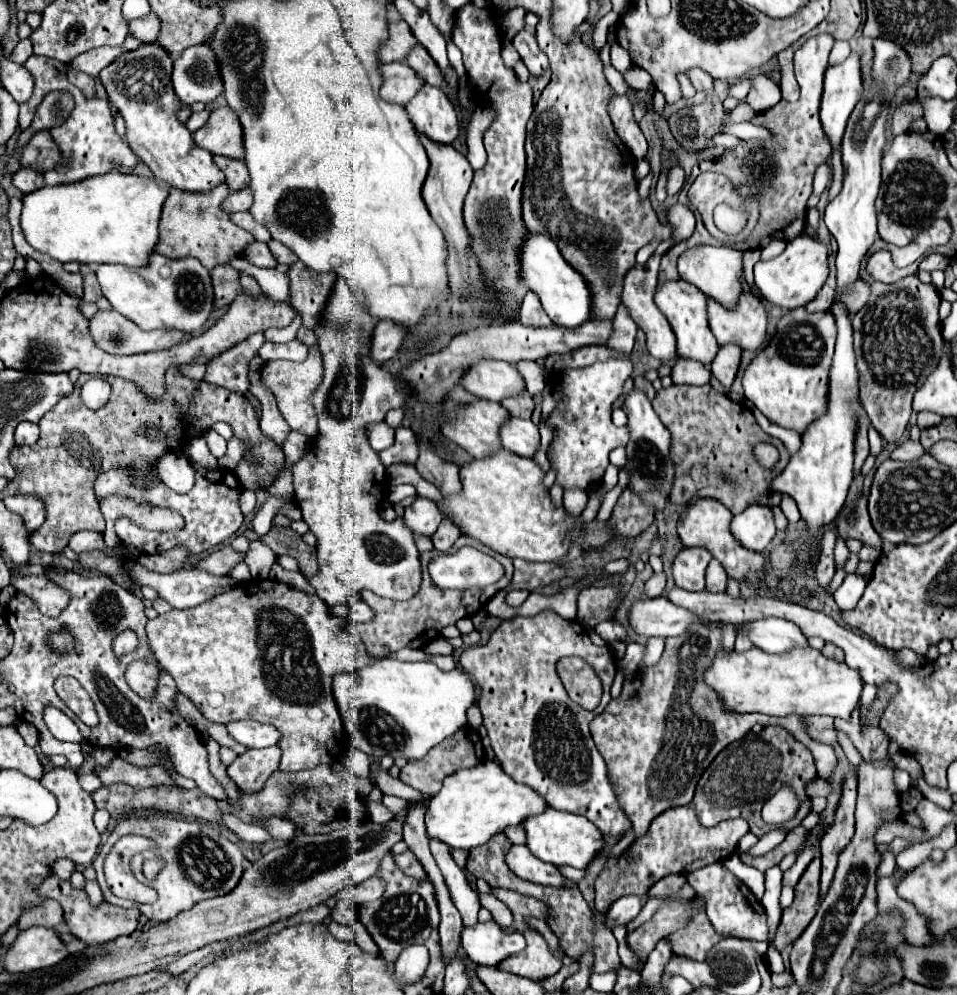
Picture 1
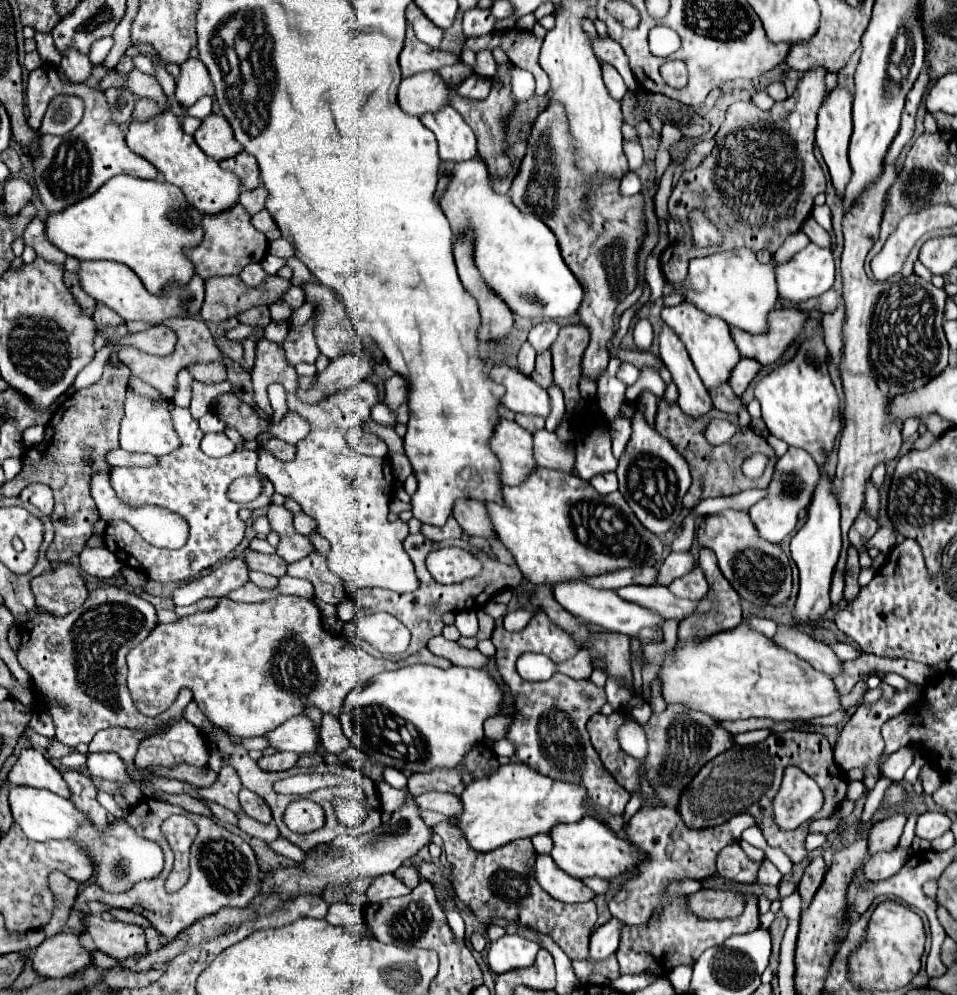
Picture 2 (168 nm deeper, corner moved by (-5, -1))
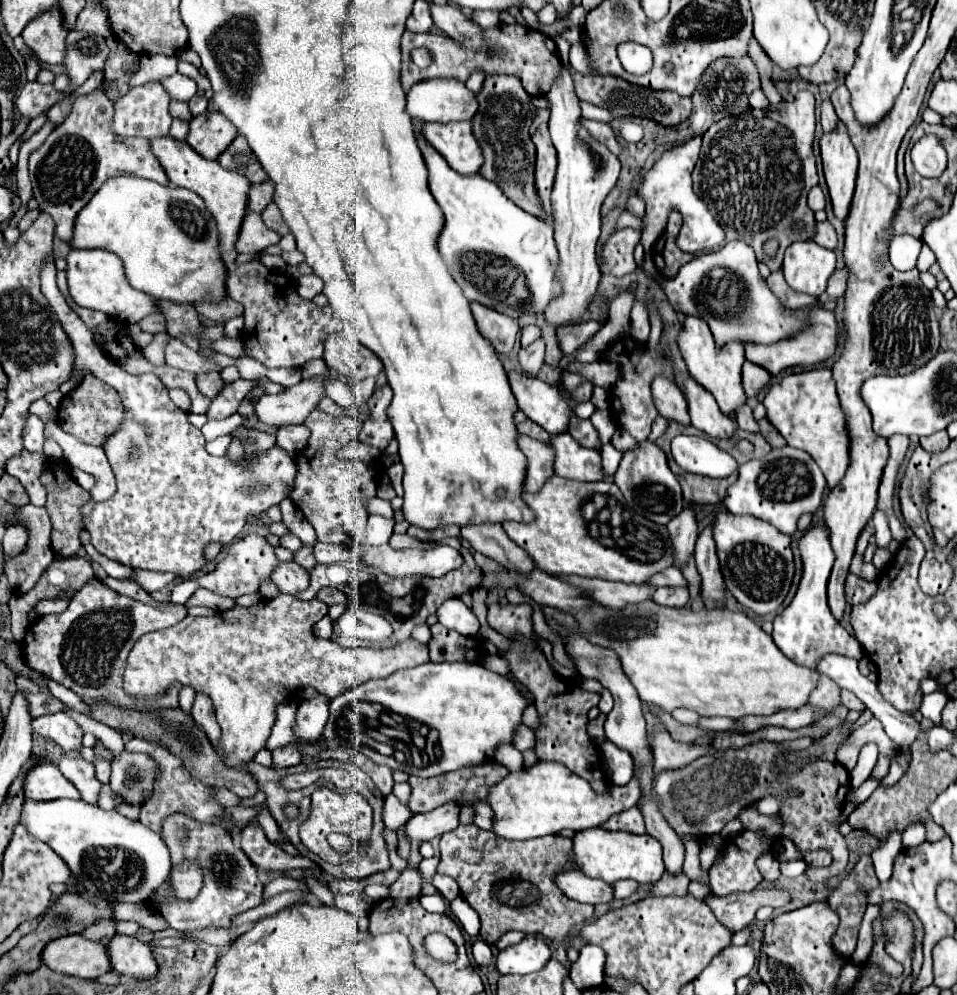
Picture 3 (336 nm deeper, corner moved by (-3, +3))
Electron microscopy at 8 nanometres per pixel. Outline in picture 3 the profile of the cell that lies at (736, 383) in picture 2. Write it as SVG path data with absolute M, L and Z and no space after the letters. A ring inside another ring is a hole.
M746 362L744 368L742 368L742 384L744 384L744 390L746 390L746 396L752 398L752 396L758 396L758 392L770 382L772 374L764 368L760 368L758 364L752 364L752 362Z

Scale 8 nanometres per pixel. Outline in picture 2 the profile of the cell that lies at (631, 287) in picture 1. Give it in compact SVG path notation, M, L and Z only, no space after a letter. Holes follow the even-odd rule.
M662 324L660 332L658 332L658 342L660 342L660 360L670 370L672 380L680 392L678 406L686 414L702 416L702 414L710 412L712 410L710 394L708 394L706 386L702 384L694 364L690 362L690 356L686 352L684 344L680 342L678 334L668 324Z

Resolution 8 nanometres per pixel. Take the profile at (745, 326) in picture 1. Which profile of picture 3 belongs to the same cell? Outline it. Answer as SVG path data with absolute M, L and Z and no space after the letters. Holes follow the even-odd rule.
M816 308L810 316L810 326L802 332L798 332L794 338L770 344L770 346L756 346L756 344L746 344L746 360L766 368L770 374L778 376L782 370L790 366L812 366L818 362L826 362L830 356L834 356L838 348L838 320L836 314L824 308Z

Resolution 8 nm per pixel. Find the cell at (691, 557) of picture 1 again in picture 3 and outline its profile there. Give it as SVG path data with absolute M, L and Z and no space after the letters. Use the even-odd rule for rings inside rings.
M656 588L652 600L668 608L684 608L688 604L688 588Z

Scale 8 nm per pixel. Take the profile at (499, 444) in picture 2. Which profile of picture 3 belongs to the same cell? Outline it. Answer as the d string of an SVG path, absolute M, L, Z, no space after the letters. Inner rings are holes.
M518 436L518 446L528 458L526 492L540 492L544 482L554 476L554 450L530 436Z

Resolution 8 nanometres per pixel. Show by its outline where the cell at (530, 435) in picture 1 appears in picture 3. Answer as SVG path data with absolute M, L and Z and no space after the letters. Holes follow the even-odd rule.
M570 434L552 436L550 446L556 450L554 470L558 476L578 482L606 480L598 450L582 448Z

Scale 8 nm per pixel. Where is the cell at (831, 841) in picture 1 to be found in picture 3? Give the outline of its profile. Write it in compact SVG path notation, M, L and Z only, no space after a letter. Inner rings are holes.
M862 856L854 870L844 880L840 880L840 886L828 896L832 910L840 914L840 928L834 934L832 944L844 958L850 958L856 948L860 922L868 906L868 892L878 888L878 884L880 882L874 874L870 856Z

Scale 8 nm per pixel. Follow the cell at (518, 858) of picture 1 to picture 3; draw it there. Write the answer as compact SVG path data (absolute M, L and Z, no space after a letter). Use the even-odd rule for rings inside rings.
M562 872L556 876L556 884L560 890L576 902L586 904L606 904L614 900L614 890L604 880L592 880L584 876L584 872Z

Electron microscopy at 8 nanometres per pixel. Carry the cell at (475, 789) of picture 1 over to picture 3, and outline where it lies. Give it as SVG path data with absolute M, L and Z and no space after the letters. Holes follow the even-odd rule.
M538 762L532 768L520 772L510 772L504 782L492 788L488 794L488 804L494 810L494 832L508 840L528 840L546 834L558 834L564 828L574 832L596 828L604 824L610 816L636 806L640 794L640 774L632 776L626 786L608 784L608 792L598 794L592 790L590 782L570 772L560 762Z

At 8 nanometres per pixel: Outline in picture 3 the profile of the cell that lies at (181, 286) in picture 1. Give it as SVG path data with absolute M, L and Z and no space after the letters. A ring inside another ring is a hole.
M72 248L66 256L66 276L68 276L68 290L72 300L78 306L100 310L108 316L116 316L118 320L124 320L126 324L134 324L142 320L148 314L158 312L156 300L150 298L144 292L132 290L132 286L124 280L124 268L120 264L120 258L108 250L100 248Z

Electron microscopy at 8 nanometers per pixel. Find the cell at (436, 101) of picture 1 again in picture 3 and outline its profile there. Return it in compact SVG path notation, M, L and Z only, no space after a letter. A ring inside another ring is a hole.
M426 122L422 126L422 136L446 158L450 168L454 168L458 174L470 176L480 172L484 156L478 140L472 134L470 122Z

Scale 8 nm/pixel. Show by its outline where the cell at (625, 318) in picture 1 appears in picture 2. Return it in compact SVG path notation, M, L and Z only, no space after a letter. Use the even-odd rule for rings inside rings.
M648 256L648 260L646 260L646 282L650 286L650 296L648 296L646 302L662 298L662 290L664 290L666 280L664 280L664 276L660 272L660 262L654 256Z

